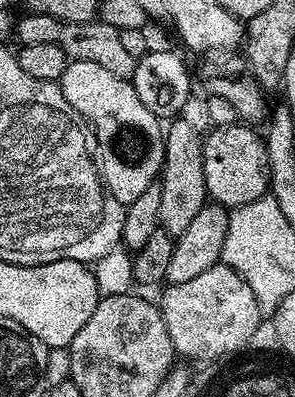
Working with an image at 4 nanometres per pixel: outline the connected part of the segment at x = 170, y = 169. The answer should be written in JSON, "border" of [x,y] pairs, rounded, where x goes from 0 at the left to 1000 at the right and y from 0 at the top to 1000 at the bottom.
{"border":[[[586,302],[580,307],[586,315],[566,317],[549,423],[536,436],[536,463],[549,491],[539,574],[586,602],[603,599],[644,572],[658,542],[668,542],[708,504],[685,335],[675,335],[644,307],[603,302]]]}

